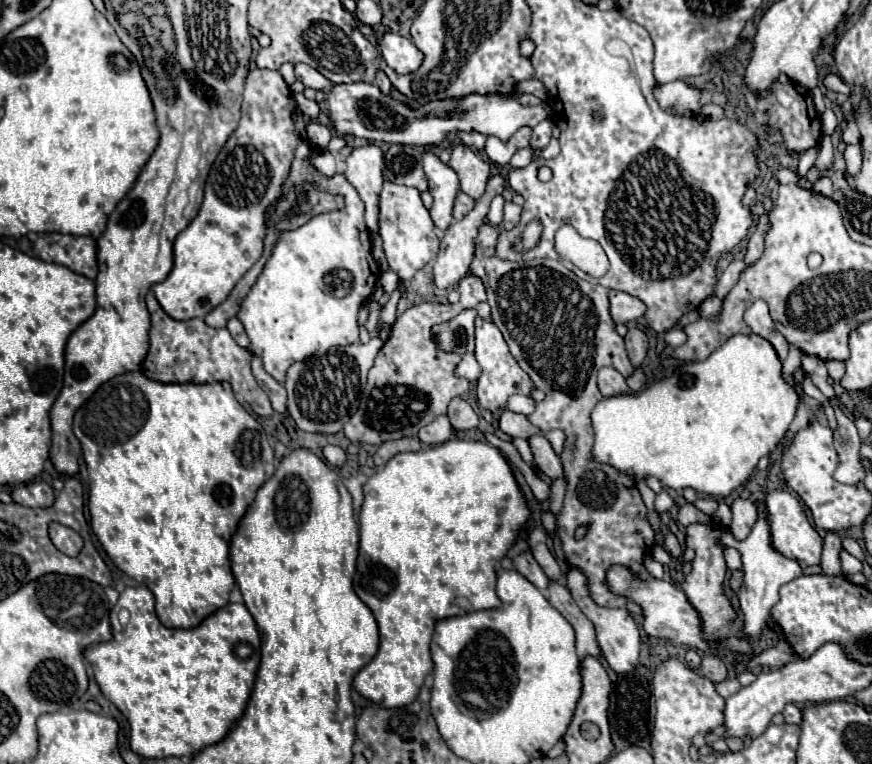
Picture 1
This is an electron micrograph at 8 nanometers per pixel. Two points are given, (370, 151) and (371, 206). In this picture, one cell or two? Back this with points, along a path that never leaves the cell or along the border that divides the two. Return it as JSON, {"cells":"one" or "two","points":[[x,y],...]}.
{"cells":"one","points":[[364,177]]}

